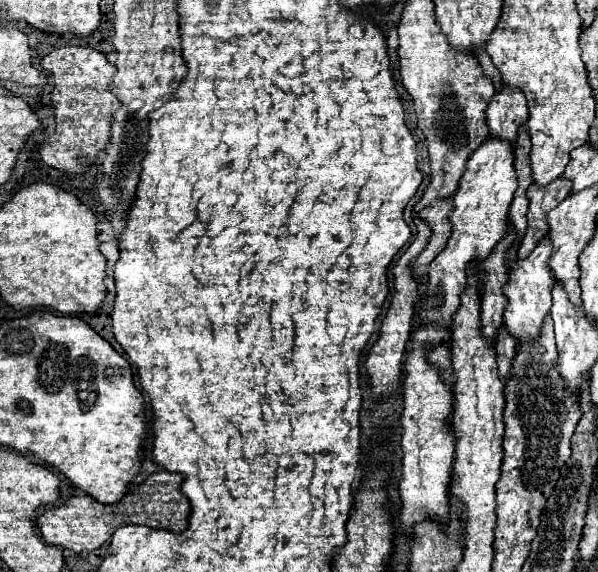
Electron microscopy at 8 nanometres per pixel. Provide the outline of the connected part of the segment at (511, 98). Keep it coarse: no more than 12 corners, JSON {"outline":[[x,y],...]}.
{"outline":[[496,90],[486,108],[494,136],[516,142],[528,120],[522,90]]}

